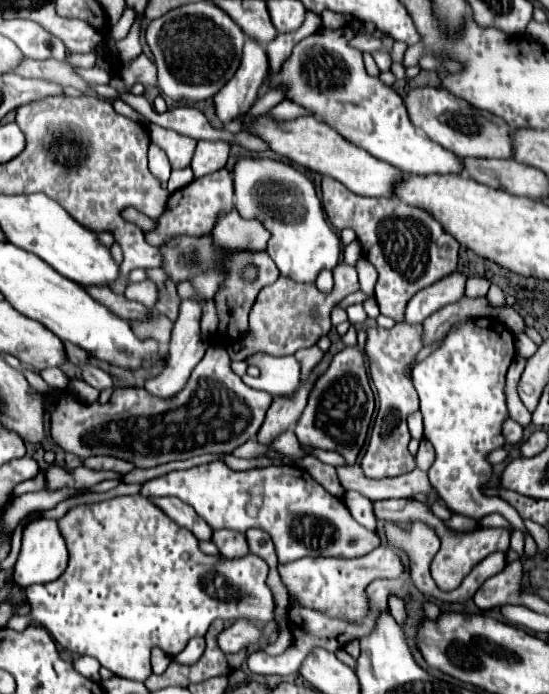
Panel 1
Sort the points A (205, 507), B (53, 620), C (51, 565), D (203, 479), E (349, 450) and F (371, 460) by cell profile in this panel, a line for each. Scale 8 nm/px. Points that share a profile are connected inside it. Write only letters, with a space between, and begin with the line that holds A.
A D
B
C
E
F

